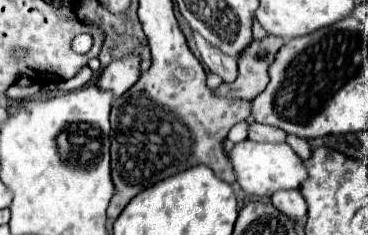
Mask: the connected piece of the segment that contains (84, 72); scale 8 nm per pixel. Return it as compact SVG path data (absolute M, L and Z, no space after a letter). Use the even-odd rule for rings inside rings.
M85 66L73 79L69 79L69 81L59 81L59 83L57 83L57 89L59 89L59 91L75 91L75 89L81 89L85 83L91 81L91 77L93 77L93 71L88 66Z

